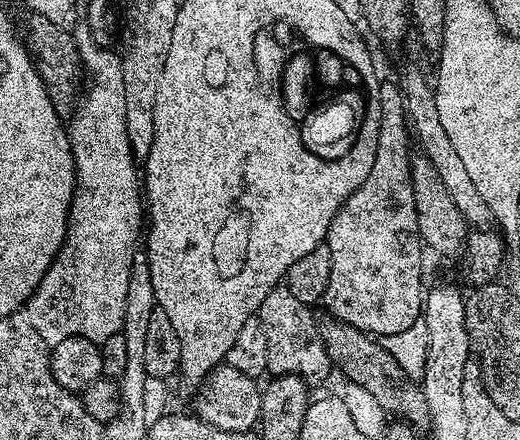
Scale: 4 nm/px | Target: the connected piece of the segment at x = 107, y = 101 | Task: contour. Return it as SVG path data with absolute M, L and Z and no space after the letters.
M78 22L77 26L72 28L72 33L79 49L81 66L87 76L87 86L67 123L77 174L73 200L69 206L69 227L65 230L63 245L51 261L43 281L39 281L35 293L26 301L23 314L31 321L31 329L35 329L39 337L43 337L46 345L67 341L67 337L83 337L100 345L107 337L122 334L125 326L127 281L131 277L133 252L143 231L143 183L139 178L138 160L127 137L123 69L118 52L102 49L94 43L88 22Z

